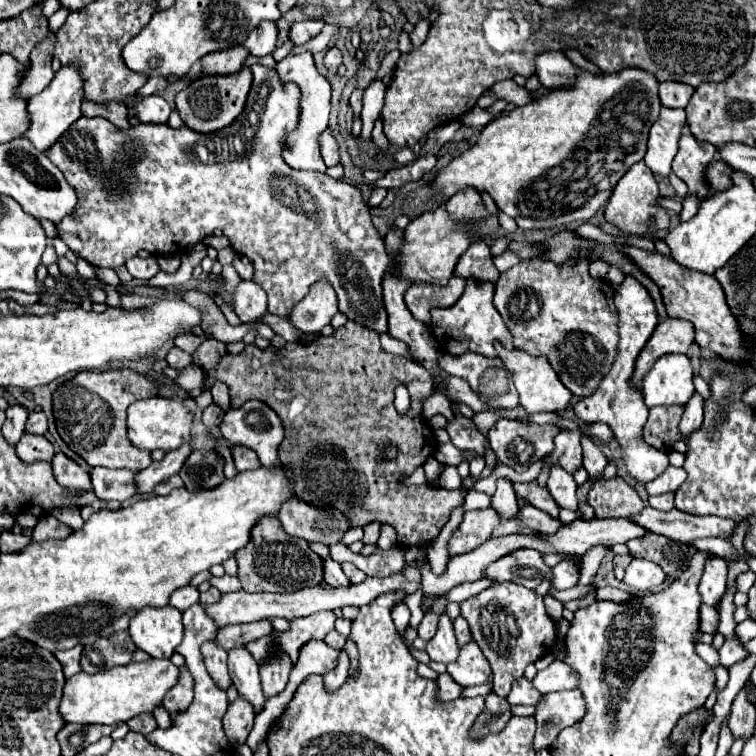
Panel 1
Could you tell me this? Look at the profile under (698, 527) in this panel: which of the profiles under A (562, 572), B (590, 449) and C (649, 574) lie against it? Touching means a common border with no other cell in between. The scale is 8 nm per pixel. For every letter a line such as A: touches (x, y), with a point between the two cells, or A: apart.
A: apart
B: apart
C: apart

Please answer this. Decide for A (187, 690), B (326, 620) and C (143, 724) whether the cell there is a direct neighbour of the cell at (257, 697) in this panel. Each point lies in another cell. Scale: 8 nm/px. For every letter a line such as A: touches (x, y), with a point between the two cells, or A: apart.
A: apart
B: touches (251, 655)
C: apart

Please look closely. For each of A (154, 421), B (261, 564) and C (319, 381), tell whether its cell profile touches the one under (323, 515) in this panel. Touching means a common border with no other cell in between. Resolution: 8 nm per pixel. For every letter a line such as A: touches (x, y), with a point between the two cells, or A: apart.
A: apart
B: touches (289, 533)
C: touches (324, 507)

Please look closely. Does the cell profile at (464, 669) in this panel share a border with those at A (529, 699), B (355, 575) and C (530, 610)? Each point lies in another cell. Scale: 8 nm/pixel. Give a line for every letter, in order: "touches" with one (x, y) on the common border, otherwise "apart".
A: apart
B: apart
C: touches (483, 655)

